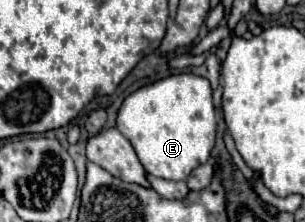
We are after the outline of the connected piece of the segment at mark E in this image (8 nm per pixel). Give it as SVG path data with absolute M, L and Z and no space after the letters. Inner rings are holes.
M175 74L163 80L157 80L153 84L141 86L139 90L131 92L123 100L117 112L117 130L131 142L147 174L153 174L165 180L187 180L193 168L209 160L211 150L215 146L217 122L215 122L215 108L211 100L209 80L197 74Z

